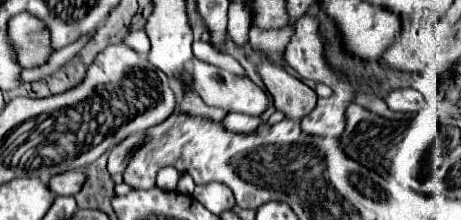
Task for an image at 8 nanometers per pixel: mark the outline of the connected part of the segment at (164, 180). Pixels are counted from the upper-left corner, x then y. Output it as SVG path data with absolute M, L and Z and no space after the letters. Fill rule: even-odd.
M168 167L168 169L160 169L156 185L163 190L175 190L177 186L178 174L178 171L176 171L176 169L172 169L172 167Z

